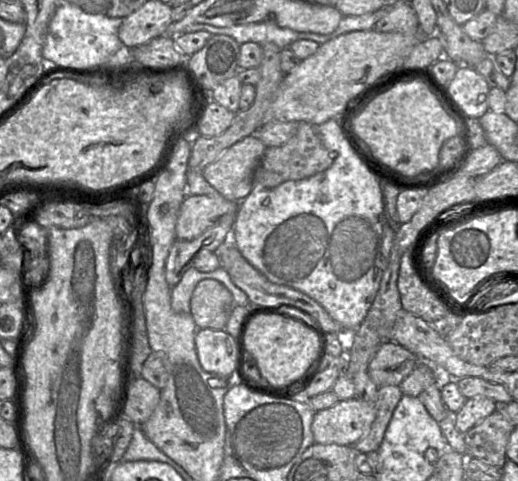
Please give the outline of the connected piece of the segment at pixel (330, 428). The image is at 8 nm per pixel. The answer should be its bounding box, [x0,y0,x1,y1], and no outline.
[314,398,375,446]

